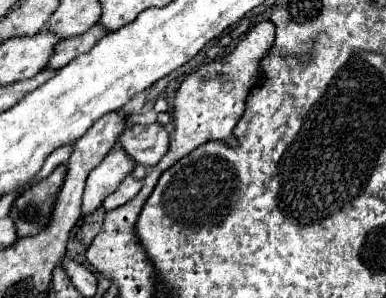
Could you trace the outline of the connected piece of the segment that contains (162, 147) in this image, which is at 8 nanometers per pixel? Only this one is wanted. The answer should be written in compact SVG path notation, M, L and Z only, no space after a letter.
M158 122L136 124L120 134L120 144L138 164L156 166L168 152L170 134Z

